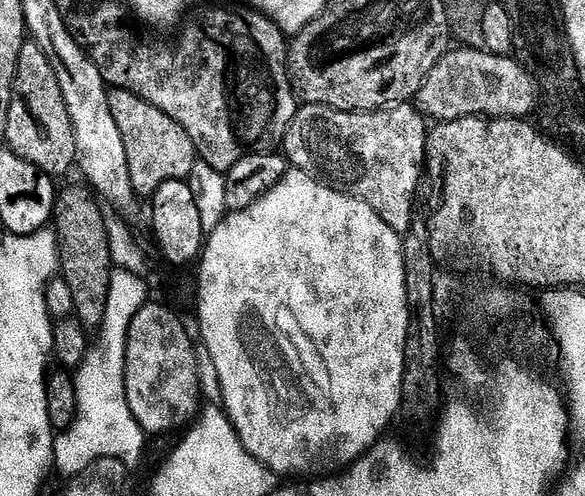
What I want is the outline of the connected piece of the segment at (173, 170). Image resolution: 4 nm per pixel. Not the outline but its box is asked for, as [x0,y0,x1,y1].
[108,87,198,198]

